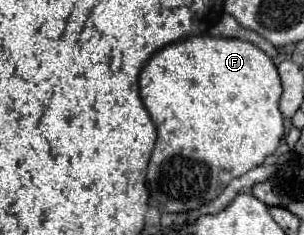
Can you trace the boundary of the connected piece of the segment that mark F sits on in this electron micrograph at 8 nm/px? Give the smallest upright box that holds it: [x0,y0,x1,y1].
[140,34,284,212]

